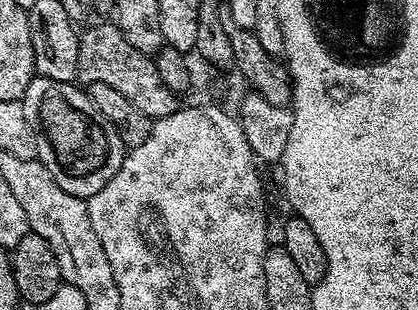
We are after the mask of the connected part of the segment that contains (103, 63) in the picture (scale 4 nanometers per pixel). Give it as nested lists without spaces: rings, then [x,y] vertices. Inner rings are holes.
[[[114,22],[95,23],[87,32],[84,30],[80,34],[77,69],[80,84],[100,83],[117,89],[117,93],[123,94],[133,106],[141,109],[141,113],[145,113],[153,121],[169,117],[169,113],[179,110],[181,106],[180,96],[159,80],[154,58],[141,53],[141,49],[133,49],[133,45],[125,39]]]

